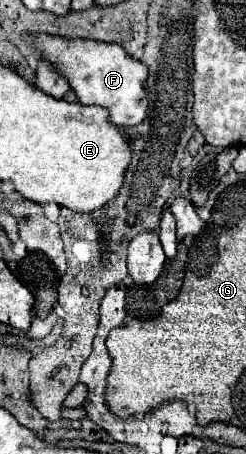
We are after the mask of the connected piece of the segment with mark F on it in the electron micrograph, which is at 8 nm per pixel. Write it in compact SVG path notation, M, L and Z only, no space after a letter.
M43 34L35 40L35 46L41 50L43 60L51 62L77 92L81 104L97 104L109 110L109 120L117 126L137 126L147 118L149 112L149 94L147 94L147 76L149 70L143 62L131 58L119 44L99 44L95 40L73 40L53 38Z

